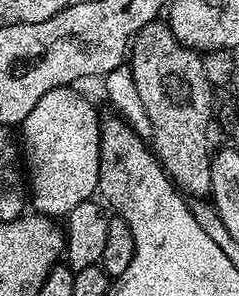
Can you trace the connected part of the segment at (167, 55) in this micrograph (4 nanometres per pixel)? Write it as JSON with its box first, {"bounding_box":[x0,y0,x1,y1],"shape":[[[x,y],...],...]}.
{"bounding_box":[130,20,212,199],"shape":[[[163,20],[151,21],[132,38],[130,68],[138,96],[150,115],[150,148],[181,193],[204,199],[212,192],[212,158],[208,153],[208,116],[212,113],[212,85],[199,52],[183,45]]]}

